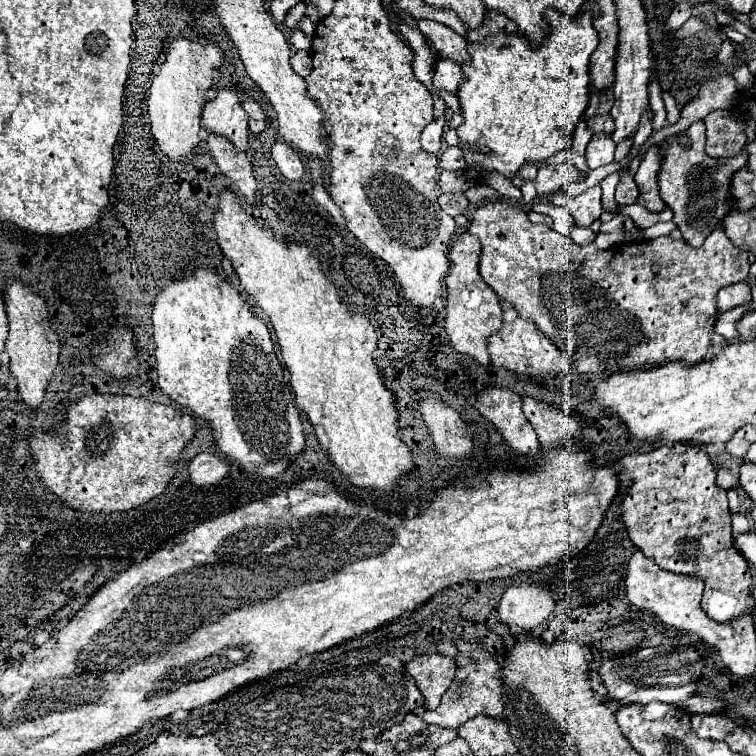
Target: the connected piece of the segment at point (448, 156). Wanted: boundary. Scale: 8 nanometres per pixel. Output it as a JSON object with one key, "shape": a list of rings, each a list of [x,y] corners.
{"shape":[[[449,146],[449,148],[441,154],[441,158],[439,158],[439,166],[441,166],[443,170],[449,170],[449,172],[463,170],[465,164],[467,164],[467,162],[465,162],[465,154],[463,154],[463,150],[457,148],[457,146]]]}

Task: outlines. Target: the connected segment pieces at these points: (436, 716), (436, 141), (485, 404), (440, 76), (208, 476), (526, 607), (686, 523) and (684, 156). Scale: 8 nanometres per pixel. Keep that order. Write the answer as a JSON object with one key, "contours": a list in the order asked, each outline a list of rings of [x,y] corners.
{"contours":[[[[455,640],[455,646],[459,650],[457,656],[457,672],[447,688],[447,692],[441,698],[441,704],[437,710],[425,710],[423,720],[429,724],[437,724],[441,728],[455,730],[467,722],[467,714],[487,714],[493,718],[503,716],[503,692],[501,692],[501,680],[495,676],[499,672],[499,664],[491,658],[491,654],[483,648],[481,640]]],[[[445,116],[435,118],[431,124],[425,126],[425,130],[423,130],[423,134],[421,134],[423,150],[427,150],[427,152],[437,152],[437,150],[441,148],[443,128],[445,128]]],[[[489,386],[479,390],[475,400],[475,410],[497,426],[507,444],[521,454],[535,456],[541,452],[539,440],[521,410],[521,396],[507,390]]],[[[439,58],[437,66],[435,66],[435,74],[433,74],[433,84],[441,90],[455,94],[461,80],[463,80],[461,66],[449,58]]],[[[201,452],[199,456],[195,456],[189,464],[187,464],[187,472],[189,472],[189,480],[195,486],[209,486],[209,484],[217,484],[221,482],[231,470],[231,464],[215,454],[209,452]]],[[[521,584],[505,590],[499,602],[499,614],[517,634],[535,630],[553,612],[555,600],[545,586]]],[[[675,442],[673,446],[661,446],[649,452],[633,454],[633,484],[623,498],[623,522],[627,526],[633,544],[663,570],[699,576],[705,580],[705,592],[701,608],[717,622],[729,622],[743,610],[753,612],[751,598],[751,572],[747,560],[735,550],[731,536],[731,512],[727,506],[727,494],[715,486],[715,468],[707,452],[699,446]]],[[[697,120],[687,130],[689,138],[693,140],[691,148],[683,148],[677,138],[663,142],[665,146],[665,166],[661,168],[659,182],[687,182],[687,192],[677,188],[667,188],[667,206],[673,210],[673,222],[683,234],[683,240],[697,248],[705,242],[705,238],[719,226],[721,218],[727,214],[727,196],[731,188],[731,176],[735,170],[743,168],[747,162],[747,150],[743,150],[739,156],[733,156],[731,162],[715,160],[705,154],[705,122]]]]}

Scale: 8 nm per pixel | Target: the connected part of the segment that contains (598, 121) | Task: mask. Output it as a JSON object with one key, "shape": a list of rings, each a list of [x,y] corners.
{"shape":[[[599,114],[599,116],[593,116],[593,118],[587,120],[587,124],[589,124],[589,128],[591,128],[593,134],[595,134],[595,132],[607,132],[607,134],[613,134],[613,130],[615,130],[611,114]]]}

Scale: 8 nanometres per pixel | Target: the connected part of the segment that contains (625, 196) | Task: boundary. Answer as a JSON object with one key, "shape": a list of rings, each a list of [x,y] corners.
{"shape":[[[621,170],[615,200],[617,202],[637,202],[637,198],[639,198],[639,188],[635,184],[635,176],[629,170]]]}

